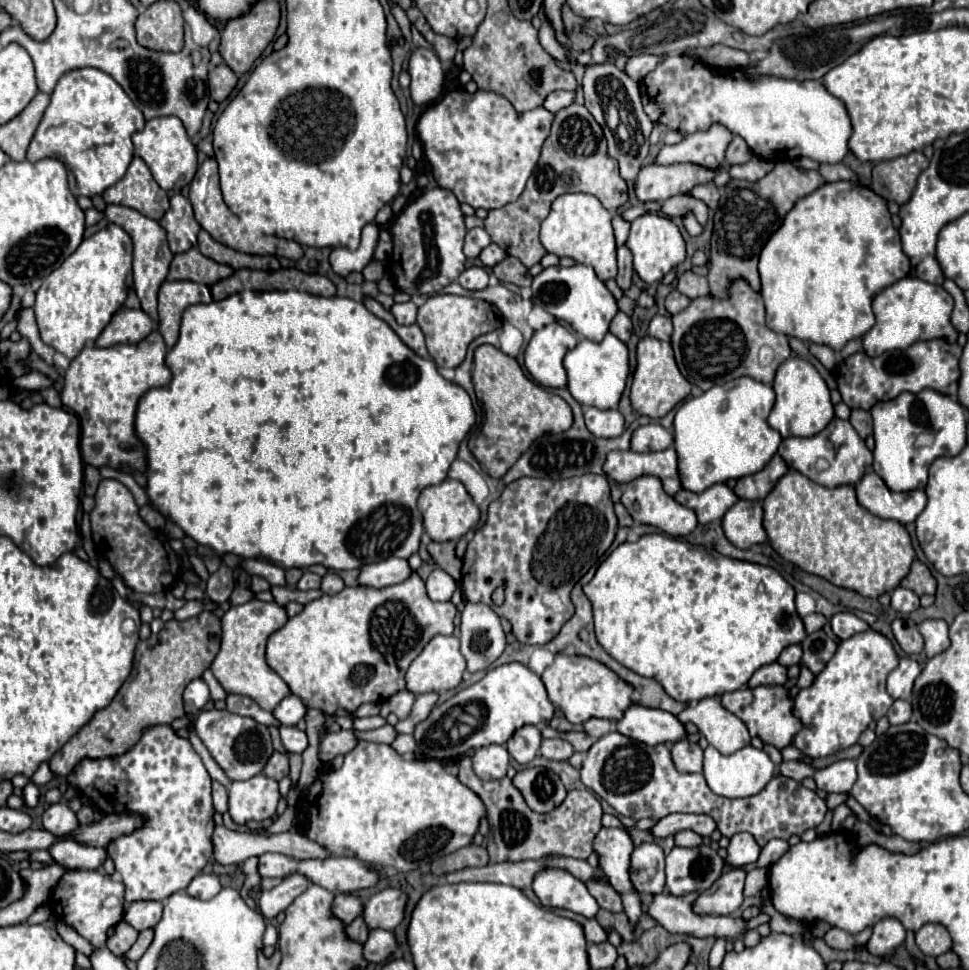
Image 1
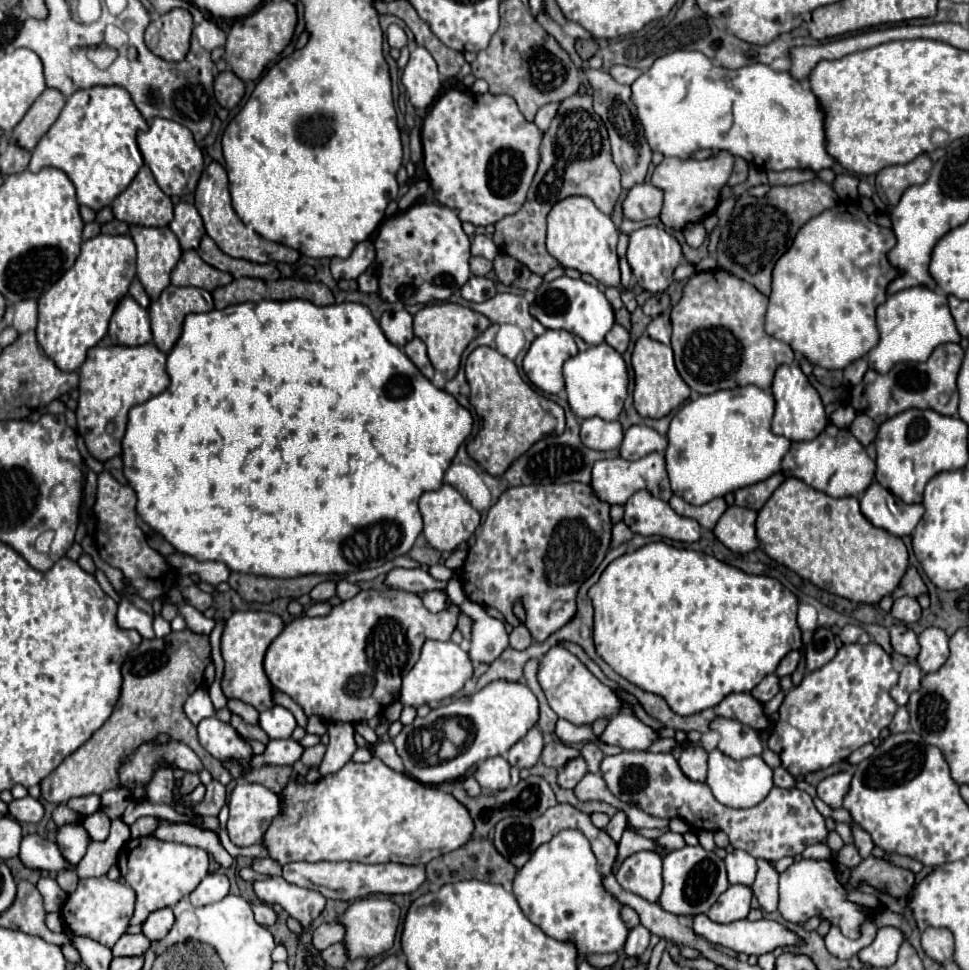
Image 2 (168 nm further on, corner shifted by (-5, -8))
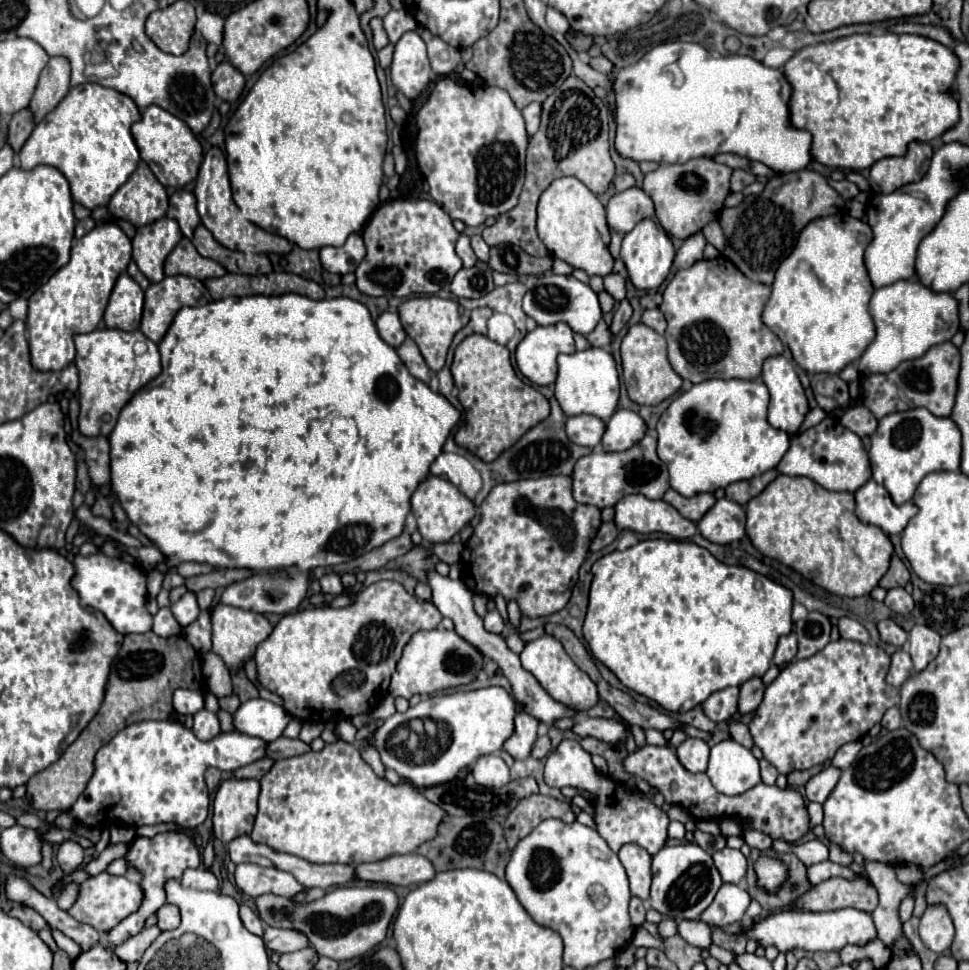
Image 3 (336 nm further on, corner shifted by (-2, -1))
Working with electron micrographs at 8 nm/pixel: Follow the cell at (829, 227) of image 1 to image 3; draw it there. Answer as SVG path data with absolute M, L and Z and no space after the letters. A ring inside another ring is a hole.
M844 211L832 217L818 217L802 229L796 249L780 263L780 269L776 269L772 295L764 307L762 321L786 347L790 347L794 361L808 373L840 373L848 363L856 361L876 337L868 313L874 287L864 263L864 251L872 239L872 227Z

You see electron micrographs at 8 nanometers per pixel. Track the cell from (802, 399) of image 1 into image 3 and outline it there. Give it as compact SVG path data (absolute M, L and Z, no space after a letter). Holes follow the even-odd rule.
M782 355L768 357L762 367L762 381L770 391L768 423L794 435L804 423L810 407L792 361Z

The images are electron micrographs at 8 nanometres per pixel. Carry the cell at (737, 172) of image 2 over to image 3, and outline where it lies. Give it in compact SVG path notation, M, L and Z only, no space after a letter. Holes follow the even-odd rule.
M734 169L732 171L732 177L730 177L730 189L732 191L742 191L746 185L754 183L756 177L744 169Z

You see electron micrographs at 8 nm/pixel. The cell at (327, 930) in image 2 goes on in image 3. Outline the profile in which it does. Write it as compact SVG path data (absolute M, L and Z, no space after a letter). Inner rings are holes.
M266 927L262 935L264 943L268 949L276 953L292 953L308 947L308 937L304 933L296 933L296 929L276 929L276 927Z

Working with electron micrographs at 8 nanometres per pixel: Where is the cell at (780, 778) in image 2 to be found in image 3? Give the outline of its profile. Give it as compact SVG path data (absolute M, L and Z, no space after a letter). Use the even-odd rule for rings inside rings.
M766 759L760 761L760 769L762 769L762 783L766 785L774 785L778 779L778 771L774 765L770 765Z

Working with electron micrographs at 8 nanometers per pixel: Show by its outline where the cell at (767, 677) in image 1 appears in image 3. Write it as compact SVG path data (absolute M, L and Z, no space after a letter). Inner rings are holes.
M752 677L744 685L740 685L740 703L738 703L740 715L746 715L760 705L760 701L764 699L764 689L766 685L760 677Z

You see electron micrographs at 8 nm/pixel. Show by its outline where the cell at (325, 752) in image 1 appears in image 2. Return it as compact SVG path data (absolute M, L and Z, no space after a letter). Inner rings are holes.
M317 744L317 746L305 748L305 750L303 750L303 754L301 754L301 758L293 764L293 770L295 770L297 774L305 776L309 768L313 768L313 766L319 766L319 764L321 764L323 754L325 754L325 746L323 746L323 744Z

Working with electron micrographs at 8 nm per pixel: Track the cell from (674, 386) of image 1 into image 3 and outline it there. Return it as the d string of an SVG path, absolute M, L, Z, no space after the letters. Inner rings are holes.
M644 323L632 325L622 339L622 373L628 389L628 397L638 405L658 405L682 387L682 377L672 369L666 357L666 339L654 329L648 329Z

